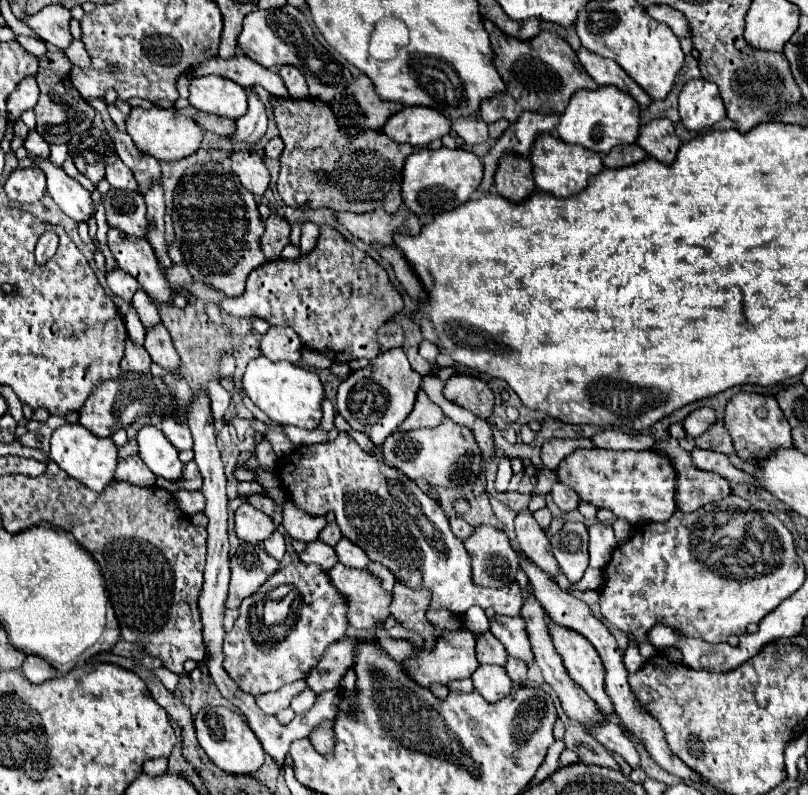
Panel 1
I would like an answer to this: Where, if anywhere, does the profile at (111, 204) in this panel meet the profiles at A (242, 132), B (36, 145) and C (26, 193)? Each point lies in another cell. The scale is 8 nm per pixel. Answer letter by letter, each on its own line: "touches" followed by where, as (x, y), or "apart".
A: apart
B: apart
C: apart

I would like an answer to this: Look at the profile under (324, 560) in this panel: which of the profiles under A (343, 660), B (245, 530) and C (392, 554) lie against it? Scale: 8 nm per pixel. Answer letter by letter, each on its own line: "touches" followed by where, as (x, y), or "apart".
A: apart
B: apart
C: apart

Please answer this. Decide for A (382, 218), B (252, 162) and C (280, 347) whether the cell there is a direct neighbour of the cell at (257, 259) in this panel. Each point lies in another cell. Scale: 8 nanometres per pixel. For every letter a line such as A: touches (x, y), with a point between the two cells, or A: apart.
A: apart
B: touches (241, 183)
C: apart

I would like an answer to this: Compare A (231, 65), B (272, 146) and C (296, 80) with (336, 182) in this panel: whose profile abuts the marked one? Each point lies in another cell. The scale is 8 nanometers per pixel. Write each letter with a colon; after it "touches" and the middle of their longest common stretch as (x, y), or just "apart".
A: touches (280, 97)
B: touches (283, 146)
C: touches (298, 98)

